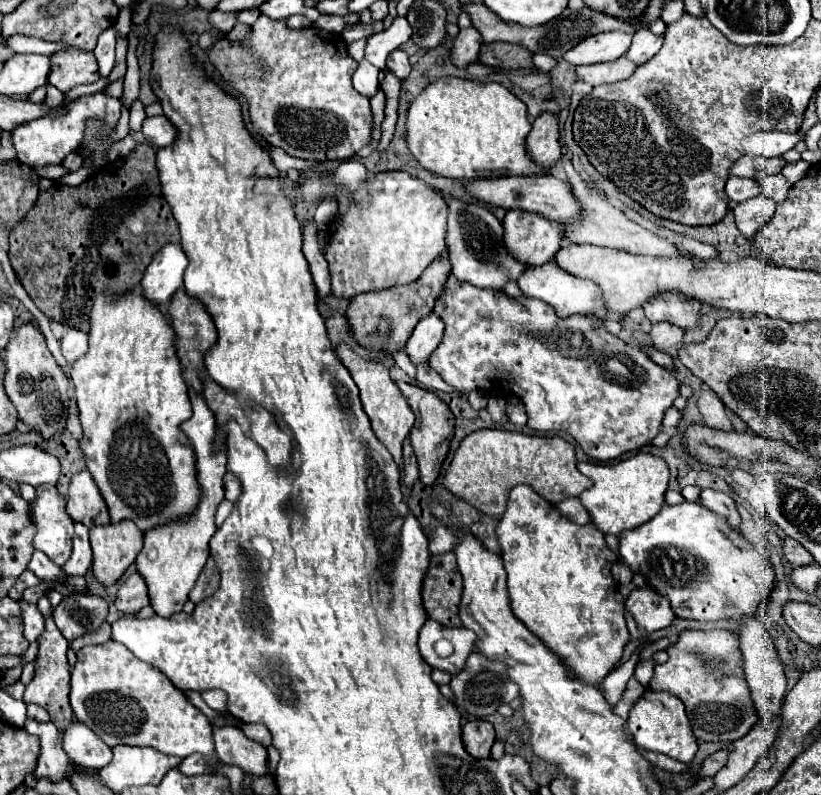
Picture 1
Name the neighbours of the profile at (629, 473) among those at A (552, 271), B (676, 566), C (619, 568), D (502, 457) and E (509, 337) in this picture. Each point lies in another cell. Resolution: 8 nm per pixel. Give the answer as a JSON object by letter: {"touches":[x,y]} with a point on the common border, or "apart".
{"A":"apart","B":{"touches":[642,523]},"C":"apart","D":{"touches":[586,477]},"E":{"touches":[598,461]}}

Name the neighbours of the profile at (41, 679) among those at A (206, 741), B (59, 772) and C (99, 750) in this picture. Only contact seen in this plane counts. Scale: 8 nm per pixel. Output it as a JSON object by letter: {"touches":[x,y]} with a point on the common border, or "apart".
{"A":{"touches":[69,694]},"B":{"touches":[55,726]},"C":{"touches":[68,725]}}

